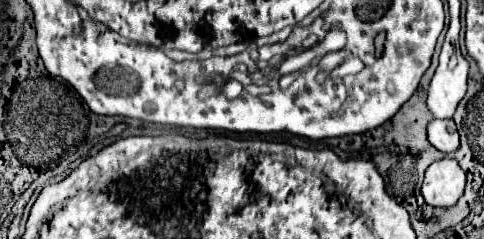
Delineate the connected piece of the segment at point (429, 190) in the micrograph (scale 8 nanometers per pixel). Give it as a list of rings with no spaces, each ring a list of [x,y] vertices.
[[[444,156],[442,160],[436,160],[426,168],[422,196],[430,206],[448,208],[454,206],[462,196],[464,184],[466,184],[464,170],[452,156]]]

